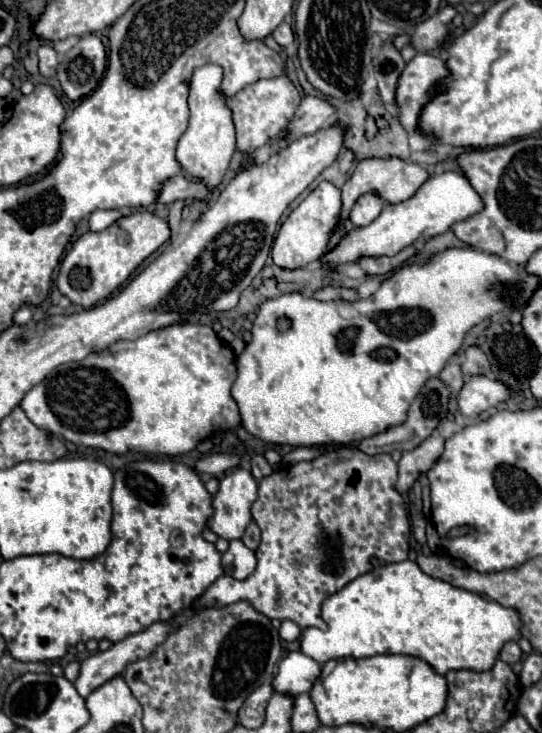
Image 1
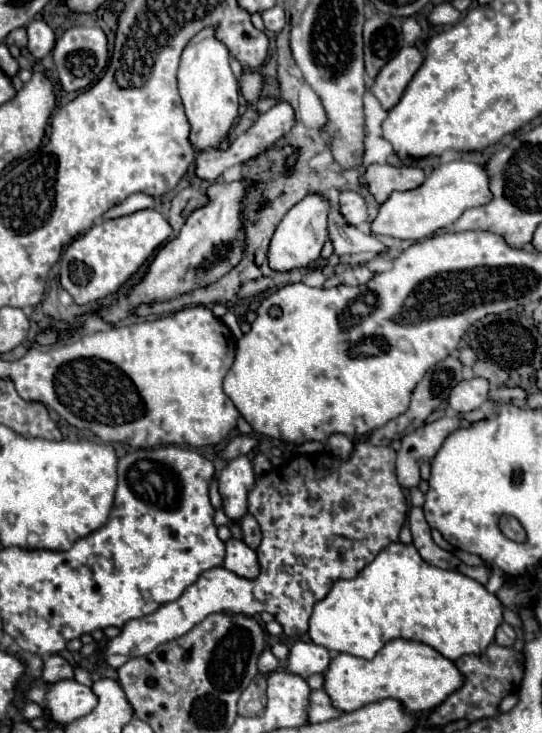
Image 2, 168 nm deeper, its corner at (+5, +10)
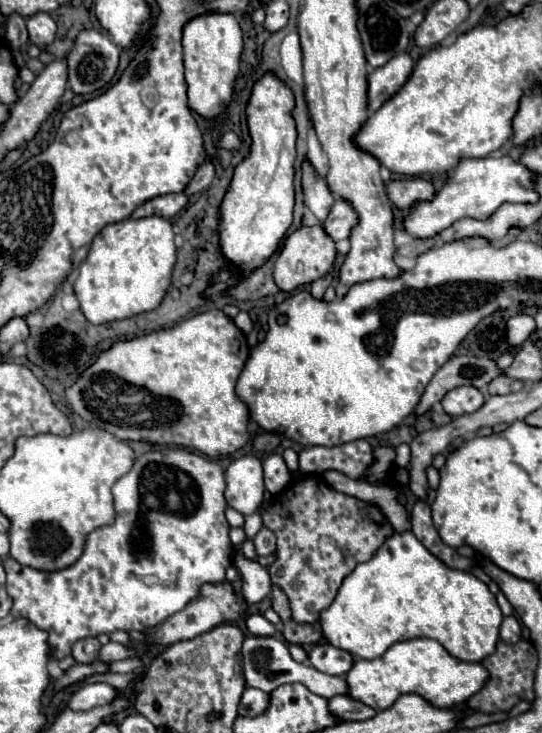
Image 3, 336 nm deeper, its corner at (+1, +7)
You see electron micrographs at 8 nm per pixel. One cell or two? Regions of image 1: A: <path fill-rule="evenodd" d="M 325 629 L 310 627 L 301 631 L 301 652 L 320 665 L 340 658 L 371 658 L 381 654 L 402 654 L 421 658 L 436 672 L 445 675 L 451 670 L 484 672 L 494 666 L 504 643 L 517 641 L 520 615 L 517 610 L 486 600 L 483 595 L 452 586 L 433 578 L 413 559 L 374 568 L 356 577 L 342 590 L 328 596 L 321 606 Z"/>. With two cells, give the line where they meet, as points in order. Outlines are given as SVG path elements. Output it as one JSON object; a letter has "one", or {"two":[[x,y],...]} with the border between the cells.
{"A":"one"}

